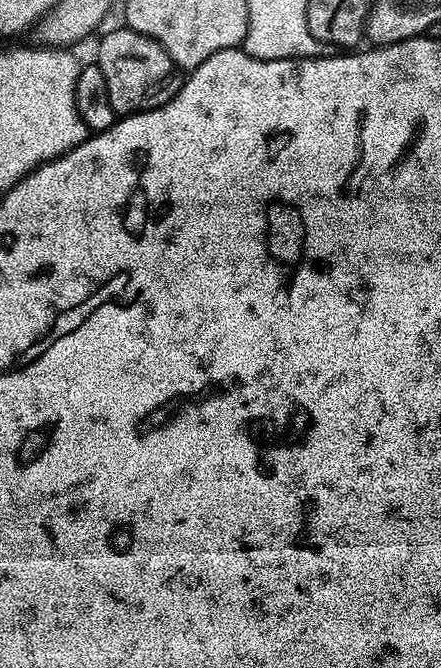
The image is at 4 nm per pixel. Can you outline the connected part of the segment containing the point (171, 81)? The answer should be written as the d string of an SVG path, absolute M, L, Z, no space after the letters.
M119 27L101 38L94 56L94 63L102 70L102 78L106 78L110 106L114 106L117 117L133 116L135 112L166 106L166 102L178 94L182 83L181 69L176 67L170 54L166 54L157 40L138 34L130 27Z

